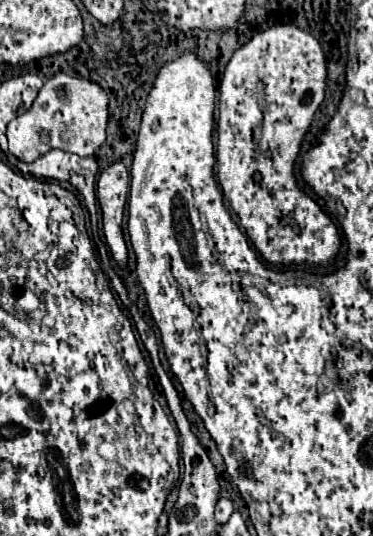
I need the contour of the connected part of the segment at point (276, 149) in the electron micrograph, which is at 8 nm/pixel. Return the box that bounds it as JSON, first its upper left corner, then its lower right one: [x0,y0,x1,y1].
[217,25,341,265]

